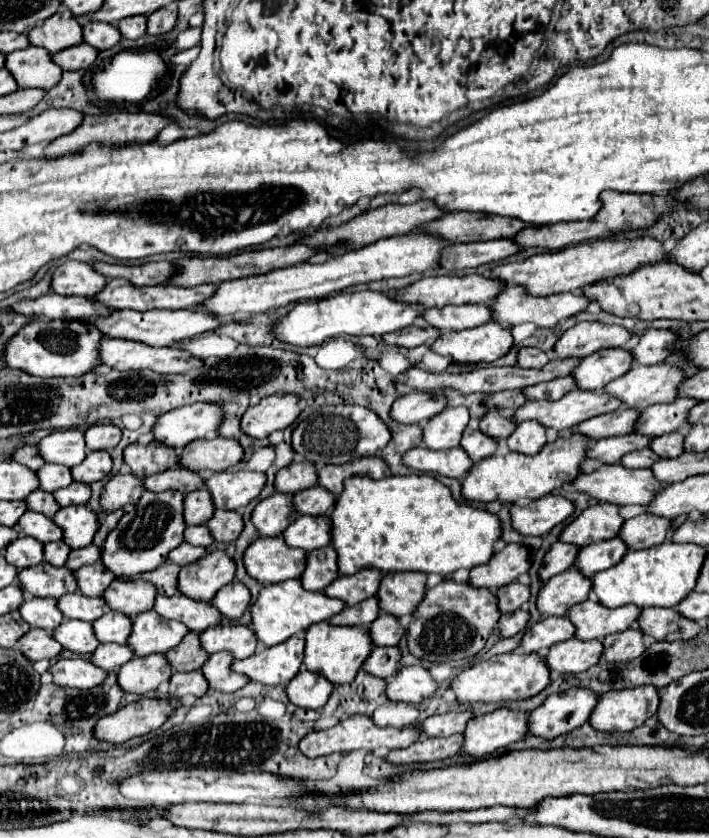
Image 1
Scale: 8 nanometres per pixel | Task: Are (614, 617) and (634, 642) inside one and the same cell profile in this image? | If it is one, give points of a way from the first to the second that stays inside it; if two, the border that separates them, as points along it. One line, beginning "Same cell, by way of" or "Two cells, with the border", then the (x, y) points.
Two cells, with the border (602, 641), (604, 641), (604, 638), (606, 638), (606, 636), (609, 636), (610, 634), (619, 634), (624, 630), (629, 630), (636, 626)

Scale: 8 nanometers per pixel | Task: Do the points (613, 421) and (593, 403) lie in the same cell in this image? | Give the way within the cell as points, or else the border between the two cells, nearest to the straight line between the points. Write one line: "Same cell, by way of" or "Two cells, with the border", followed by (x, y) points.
Two cells, with the border (573, 431), (574, 428), (578, 427), (578, 424), (594, 418), (594, 416), (618, 410), (622, 405)

